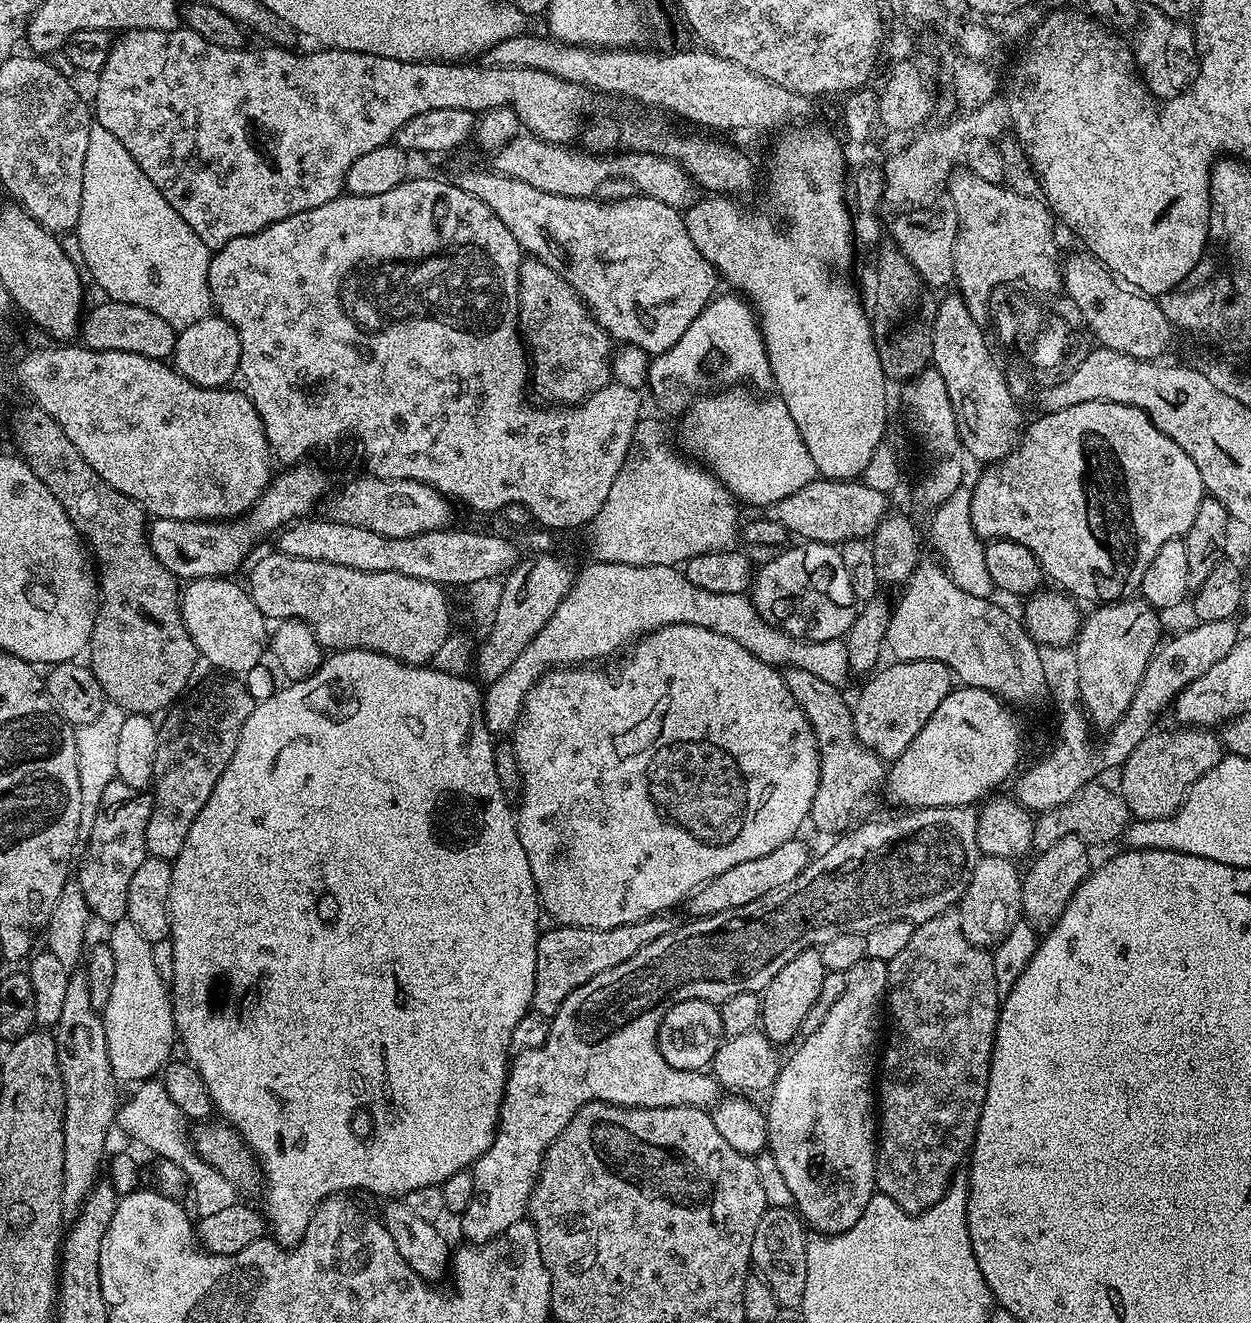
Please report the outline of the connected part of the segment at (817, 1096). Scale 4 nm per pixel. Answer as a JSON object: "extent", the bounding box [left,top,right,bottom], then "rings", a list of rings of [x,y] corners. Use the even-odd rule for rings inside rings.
{"extent":[766,958,888,1236],"rings":[[[865,958],[862,962],[858,962],[858,966],[850,969],[847,974],[846,990],[842,994],[842,998],[838,998],[838,1002],[834,1002],[830,1014],[826,1014],[826,1022],[822,1022],[822,1026],[818,1026],[818,1030],[814,1030],[814,1034],[803,1037],[799,1041],[799,1044],[801,1043],[800,1049],[789,1060],[787,1057],[786,1063],[781,1067],[775,1084],[770,1089],[770,1095],[767,1097],[767,1099],[769,1098],[768,1108],[766,1104],[770,1158],[778,1166],[778,1170],[782,1170],[782,1178],[792,1195],[792,1204],[798,1209],[799,1215],[802,1217],[805,1225],[813,1233],[826,1236],[837,1236],[840,1232],[850,1230],[850,1226],[854,1226],[858,1222],[858,1218],[862,1218],[862,1214],[866,1210],[870,1198],[877,1195],[878,1192],[876,1186],[878,1120],[874,1115],[874,1060],[872,1064],[872,1051],[876,1048],[876,1027],[879,1026],[880,1020],[882,1024],[882,1005],[885,1003],[888,991],[888,965],[883,960],[869,960]]]}

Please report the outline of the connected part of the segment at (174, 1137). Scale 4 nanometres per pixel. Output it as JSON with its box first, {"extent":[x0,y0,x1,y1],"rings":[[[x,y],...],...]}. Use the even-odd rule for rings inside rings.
{"extent":[115,1078,238,1217],"rings":[[[153,1078],[145,1080],[139,1085],[140,1088],[128,1101],[126,1099],[119,1105],[115,1123],[132,1140],[137,1140],[144,1148],[149,1148],[160,1160],[174,1162],[187,1176],[187,1187],[196,1195],[197,1217],[206,1214],[215,1214],[221,1210],[238,1203],[238,1189],[232,1185],[230,1178],[225,1178],[214,1170],[192,1149],[192,1141],[186,1131],[184,1115],[174,1106],[170,1100],[170,1094],[166,1094],[163,1083]]]}

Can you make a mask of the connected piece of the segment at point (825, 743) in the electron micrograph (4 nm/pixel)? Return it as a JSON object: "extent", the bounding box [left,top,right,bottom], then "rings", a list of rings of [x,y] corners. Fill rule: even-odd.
{"extent":[782,668,886,834],"rings":[[[785,668],[782,675],[790,694],[794,694],[794,702],[802,706],[820,751],[820,781],[818,794],[814,794],[810,824],[820,832],[843,834],[849,831],[852,815],[863,806],[864,799],[879,788],[881,791],[886,780],[885,761],[856,739],[852,709],[837,685],[822,682],[822,678],[797,668]]]}

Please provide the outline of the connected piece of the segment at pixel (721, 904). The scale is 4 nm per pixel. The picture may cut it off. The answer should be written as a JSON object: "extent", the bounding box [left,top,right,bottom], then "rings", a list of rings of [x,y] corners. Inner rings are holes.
{"extent":[686,838,809,917],"rings":[[[793,838],[782,842],[778,850],[770,850],[770,854],[762,858],[750,858],[750,862],[730,866],[730,870],[718,874],[718,878],[706,882],[688,897],[686,909],[688,908],[689,917],[713,916],[722,914],[726,910],[734,910],[738,906],[747,906],[750,902],[758,902],[758,898],[766,898],[766,894],[774,890],[782,890],[782,886],[794,882],[794,878],[798,878],[798,874],[806,870],[809,859],[807,846],[800,841],[800,838]]]}

